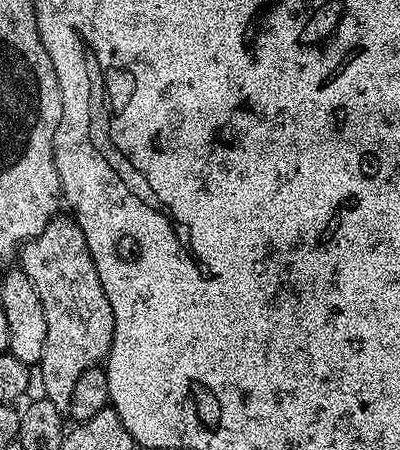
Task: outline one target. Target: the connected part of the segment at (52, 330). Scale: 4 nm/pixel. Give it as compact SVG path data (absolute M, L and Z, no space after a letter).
M71 216L53 217L37 237L25 241L18 265L30 275L30 283L34 283L38 299L42 299L42 311L46 311L46 347L38 366L44 397L61 411L67 411L74 383L78 383L82 371L100 365L112 346L114 311L110 311L110 299L102 291L86 235L82 235Z

